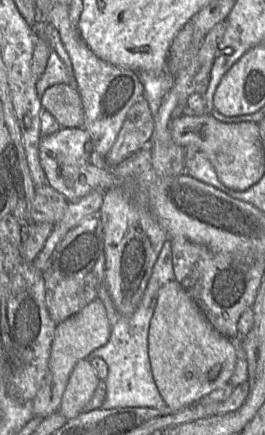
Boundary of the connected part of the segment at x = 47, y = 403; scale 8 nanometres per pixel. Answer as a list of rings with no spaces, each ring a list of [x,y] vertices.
[[[99,298],[87,304],[77,314],[57,325],[51,345],[48,371],[33,399],[35,417],[46,418],[58,412],[69,377],[78,361],[87,359],[91,352],[104,346],[110,337],[111,328],[106,308]]]

